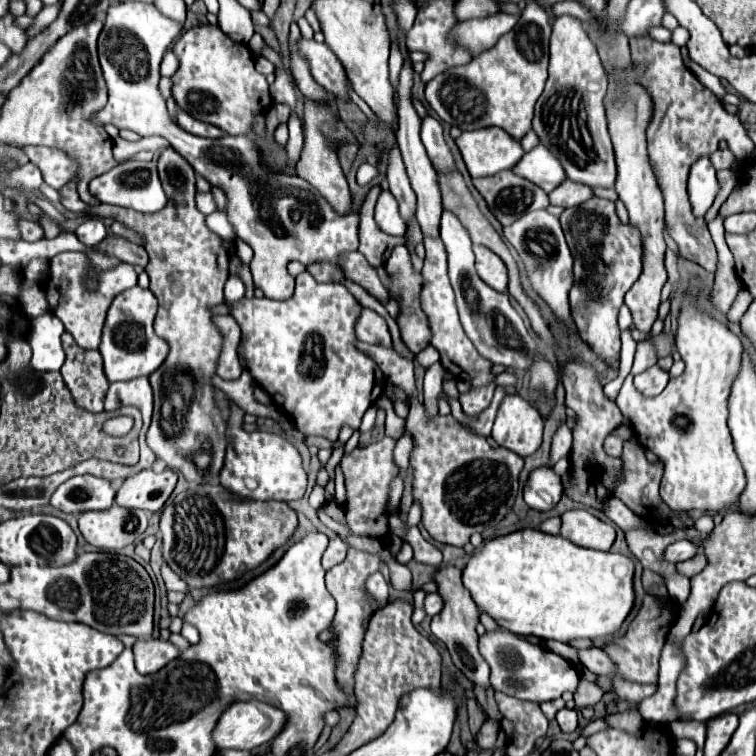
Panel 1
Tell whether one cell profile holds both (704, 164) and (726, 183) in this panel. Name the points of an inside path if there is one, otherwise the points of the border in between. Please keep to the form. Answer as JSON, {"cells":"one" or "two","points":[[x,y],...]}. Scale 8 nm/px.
{"cells":"two","points":[[703,221],[721,189],[716,171]]}

